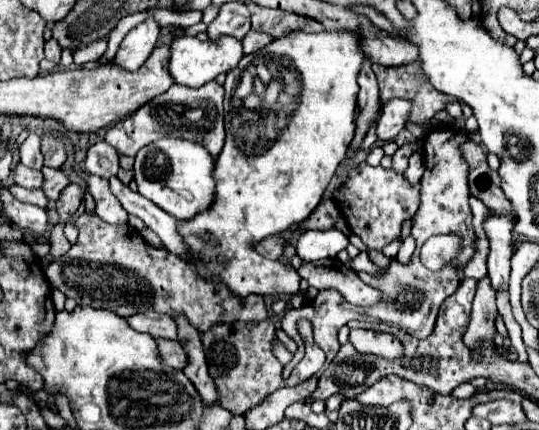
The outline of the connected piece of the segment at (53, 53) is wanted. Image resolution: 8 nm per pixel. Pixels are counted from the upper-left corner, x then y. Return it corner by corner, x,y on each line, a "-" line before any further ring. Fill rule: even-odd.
51,38
51,40
45,42
45,58
53,60
53,62
59,62
59,58
61,58
61,46
57,44
55,38

